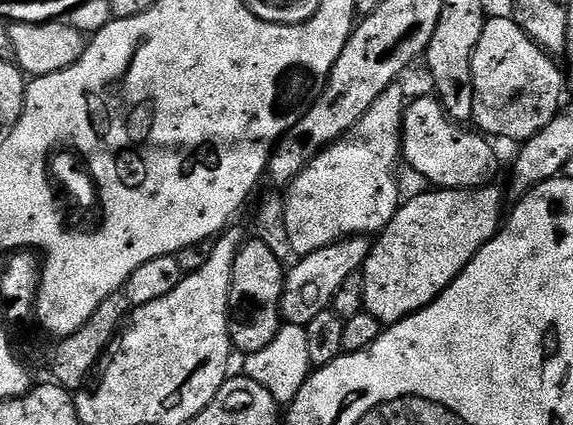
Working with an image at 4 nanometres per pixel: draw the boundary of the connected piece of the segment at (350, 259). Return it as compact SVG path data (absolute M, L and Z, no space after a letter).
M368 236L345 237L333 245L300 258L285 275L285 290L281 300L282 318L290 325L304 326L311 323L315 315L330 308L335 291L339 291L339 286L364 266L366 259L369 258L370 248L371 241Z

